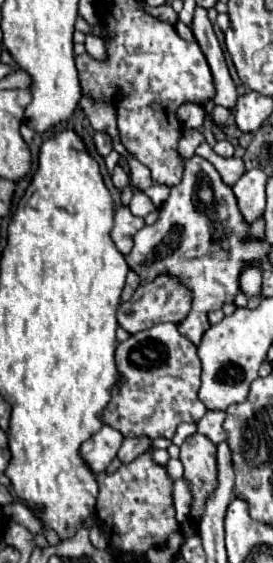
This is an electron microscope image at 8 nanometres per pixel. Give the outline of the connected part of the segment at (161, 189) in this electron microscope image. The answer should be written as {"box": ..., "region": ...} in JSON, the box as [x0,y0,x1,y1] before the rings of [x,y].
{"box":[143,185,169,207],"region":[[[151,185],[151,187],[145,189],[143,193],[153,201],[155,207],[161,207],[161,203],[163,203],[163,201],[167,199],[167,195],[169,195],[169,187],[165,187],[165,185]]]}

